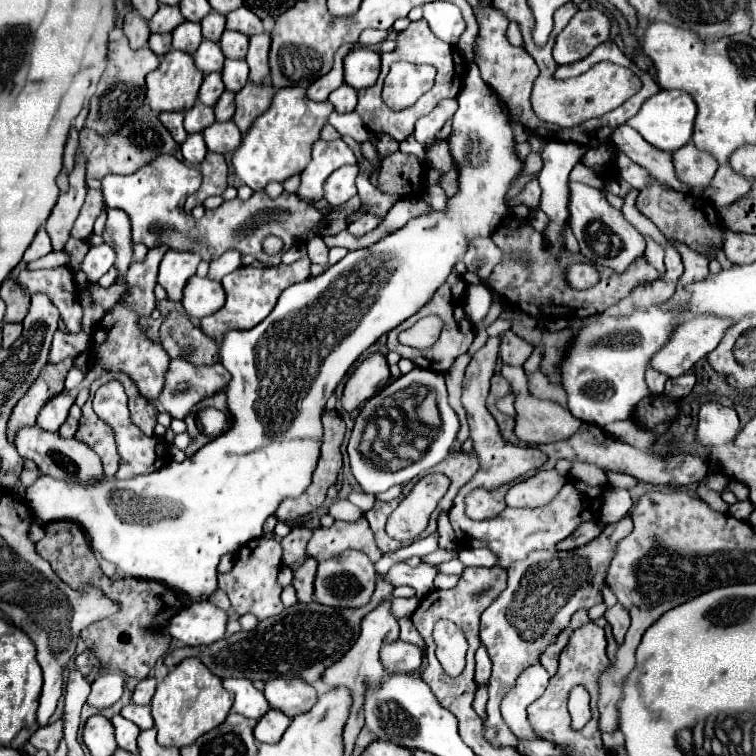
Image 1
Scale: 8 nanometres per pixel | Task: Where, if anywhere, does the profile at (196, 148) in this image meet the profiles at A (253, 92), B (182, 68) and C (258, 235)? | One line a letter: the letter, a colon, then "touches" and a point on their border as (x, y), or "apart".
A: apart
B: apart
C: touches (188, 163)

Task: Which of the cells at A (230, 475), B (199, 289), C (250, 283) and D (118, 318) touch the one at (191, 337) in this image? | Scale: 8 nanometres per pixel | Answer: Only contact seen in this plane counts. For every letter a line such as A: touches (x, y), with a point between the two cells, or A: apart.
A: touches (217, 350)
B: touches (185, 312)
C: touches (206, 334)
D: touches (164, 350)

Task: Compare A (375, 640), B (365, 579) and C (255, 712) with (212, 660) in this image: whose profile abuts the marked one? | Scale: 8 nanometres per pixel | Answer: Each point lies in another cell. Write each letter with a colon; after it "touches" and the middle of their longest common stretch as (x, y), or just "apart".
A: touches (356, 638)
B: touches (349, 607)
C: touches (237, 677)

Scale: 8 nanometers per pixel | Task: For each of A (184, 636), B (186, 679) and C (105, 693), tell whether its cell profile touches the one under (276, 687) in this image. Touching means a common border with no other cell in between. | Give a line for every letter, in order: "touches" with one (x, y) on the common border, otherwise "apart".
A: apart
B: apart
C: apart

